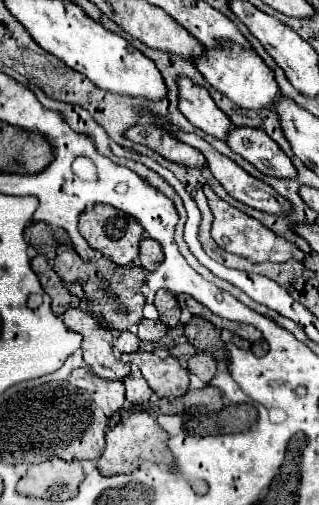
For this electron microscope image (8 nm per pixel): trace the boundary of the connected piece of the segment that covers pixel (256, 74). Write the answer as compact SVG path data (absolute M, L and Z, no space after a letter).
M238 46L208 50L208 54L202 60L198 60L196 66L210 86L226 94L234 104L238 104L244 110L262 110L266 106L272 106L278 96L278 84L274 80L274 72L252 50L242 50Z

